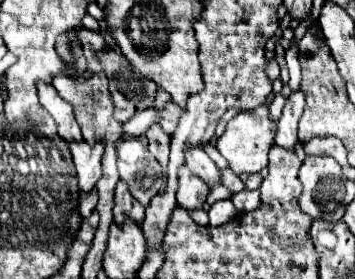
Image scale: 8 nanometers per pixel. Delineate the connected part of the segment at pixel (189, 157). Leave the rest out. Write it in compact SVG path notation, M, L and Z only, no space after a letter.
M203 148L187 150L185 160L187 160L187 168L189 168L195 176L199 176L209 188L215 188L215 186L221 184L221 172L219 172L219 168L215 166L215 162L205 154Z

